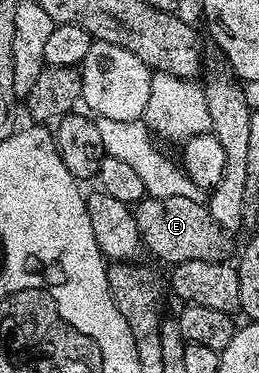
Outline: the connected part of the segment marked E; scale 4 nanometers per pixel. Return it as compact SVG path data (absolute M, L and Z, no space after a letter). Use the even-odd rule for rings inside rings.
M147 197L133 208L133 212L143 248L147 252L150 250L156 258L170 263L169 265L177 265L184 261L221 263L231 258L231 232L224 230L216 222L206 203L197 203L188 197Z

